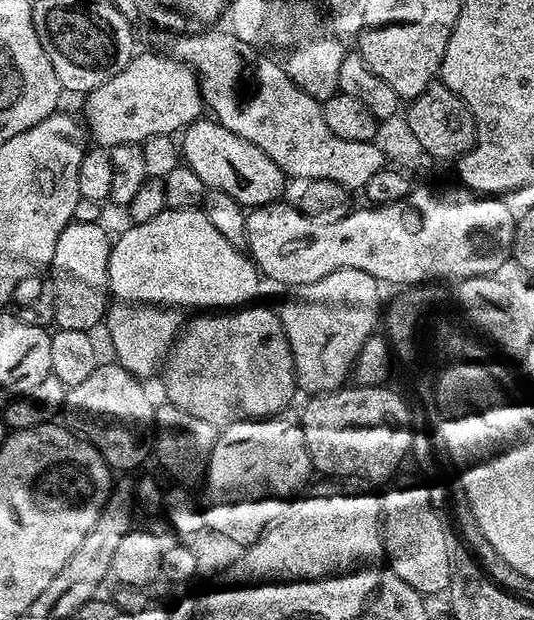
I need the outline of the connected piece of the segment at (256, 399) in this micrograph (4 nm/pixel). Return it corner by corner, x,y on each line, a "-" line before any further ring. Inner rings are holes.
241,306
235,310
216,310
211,314
196,314
185,323
181,333
172,342
172,349
168,352
166,372
168,368
168,396
167,403
178,406
178,410
186,410
186,414
194,414
194,418
202,418
202,422
210,422
217,426
242,422
243,420
262,420
275,416
285,411
284,407
292,400
292,395
297,395
296,371
292,361
290,342
284,333
284,327
279,315
268,308
257,306

